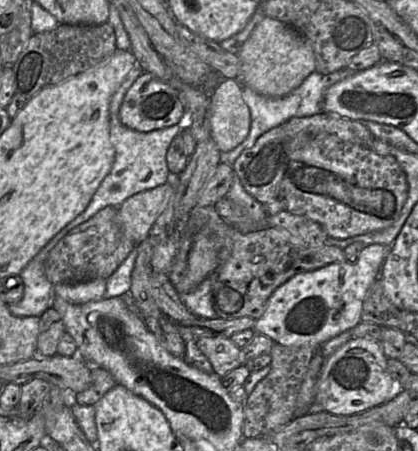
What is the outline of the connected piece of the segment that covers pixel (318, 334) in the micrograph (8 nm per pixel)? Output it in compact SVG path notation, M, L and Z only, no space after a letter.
M371 244L362 249L354 263L332 263L296 274L273 292L253 330L283 346L322 346L339 334L352 330L361 322L363 302L380 275L388 252L388 246Z

